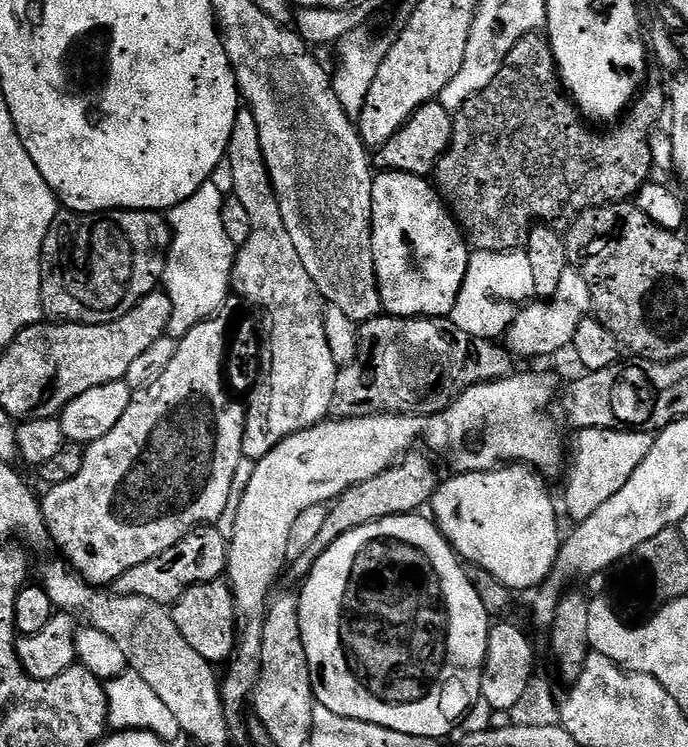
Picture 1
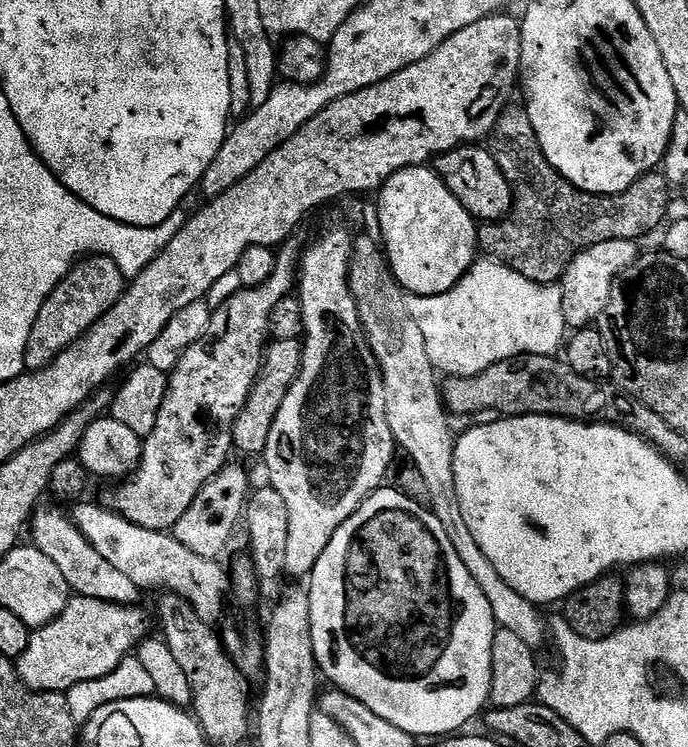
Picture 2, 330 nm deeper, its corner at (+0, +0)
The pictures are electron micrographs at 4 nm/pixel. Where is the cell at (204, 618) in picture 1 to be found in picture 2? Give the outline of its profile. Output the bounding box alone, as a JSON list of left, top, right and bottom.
[15,595,149,694]

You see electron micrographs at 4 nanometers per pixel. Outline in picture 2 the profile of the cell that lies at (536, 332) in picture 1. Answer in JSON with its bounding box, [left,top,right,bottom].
[562,240,641,329]

